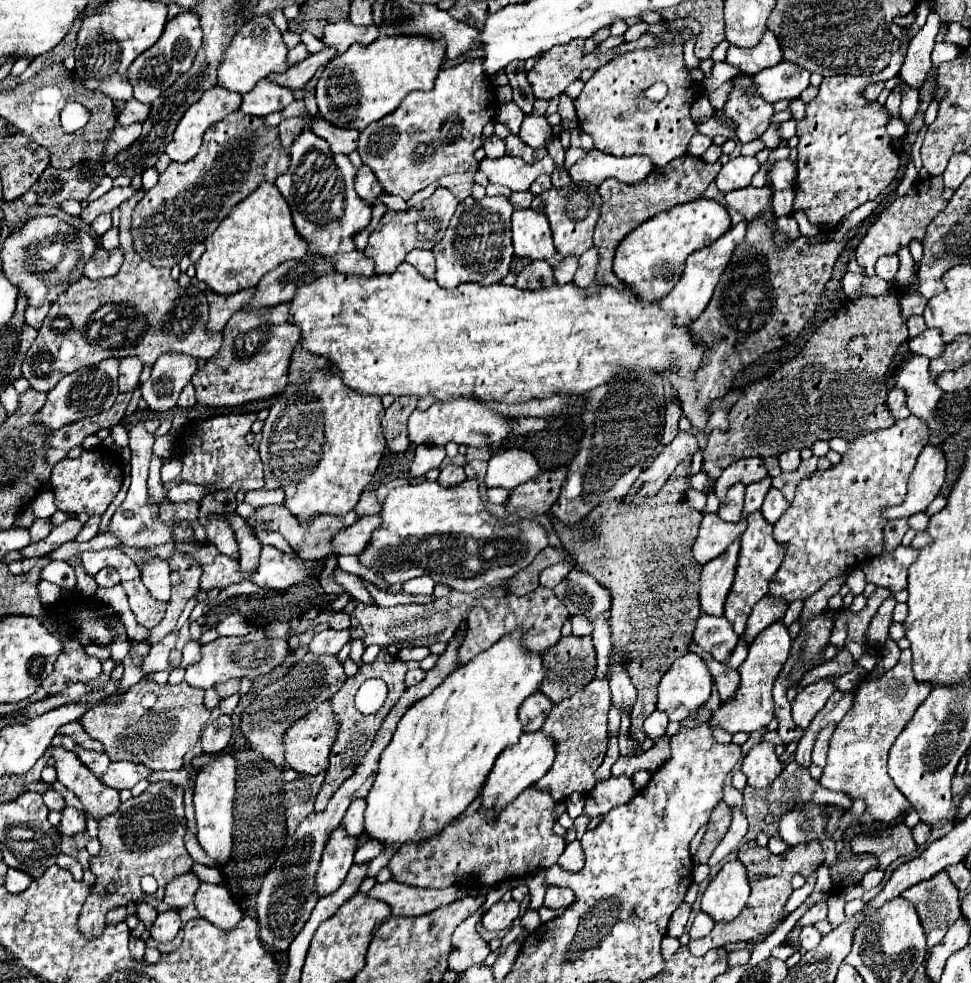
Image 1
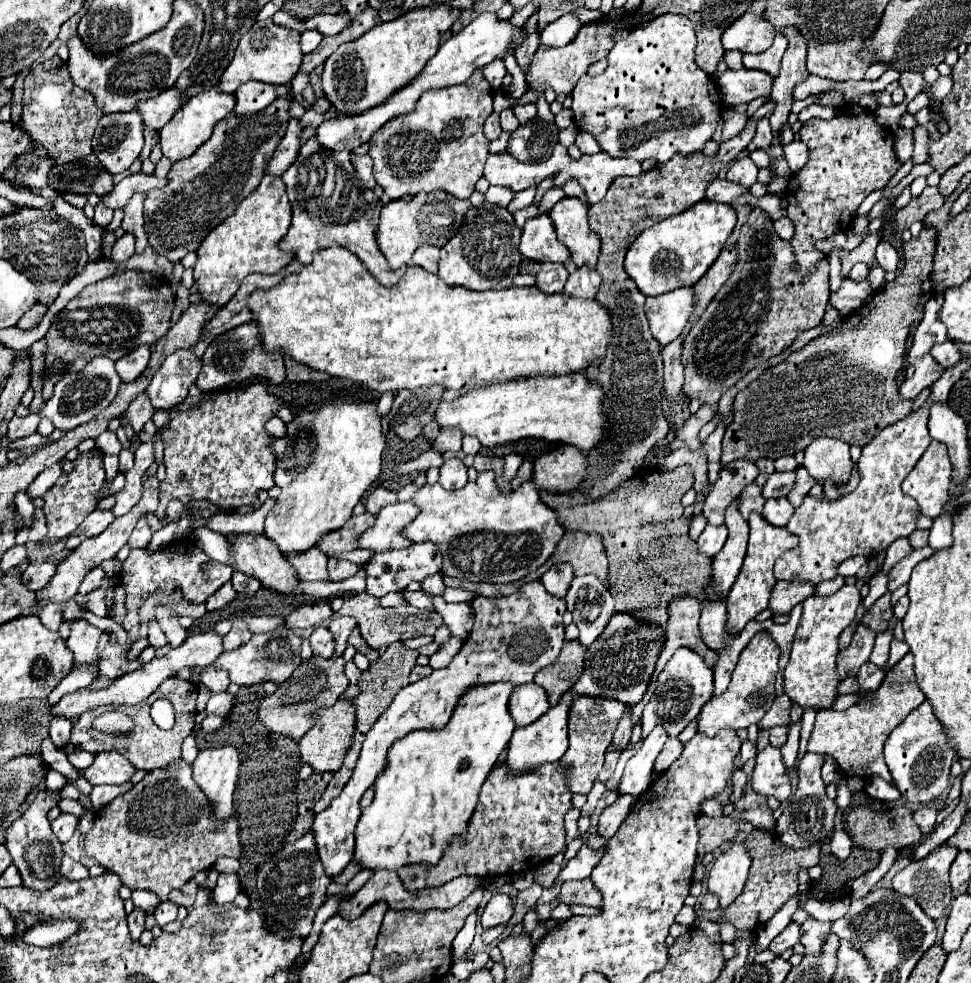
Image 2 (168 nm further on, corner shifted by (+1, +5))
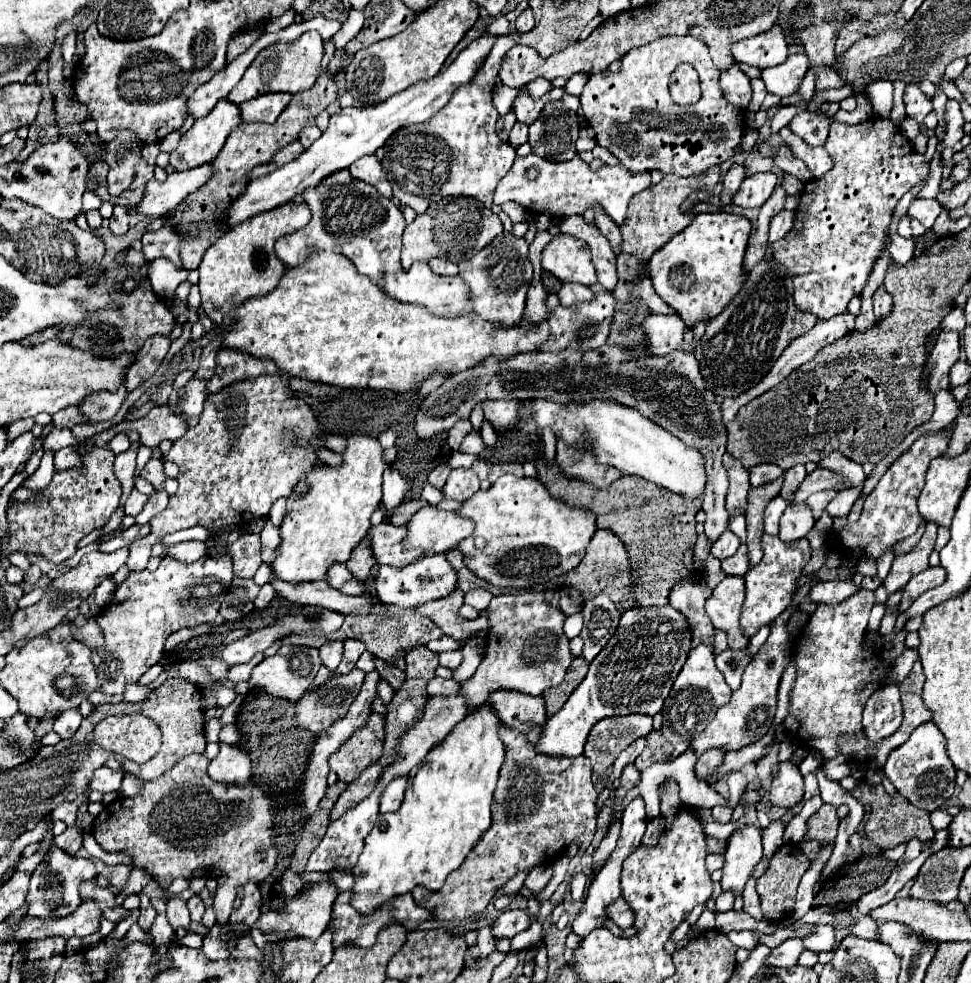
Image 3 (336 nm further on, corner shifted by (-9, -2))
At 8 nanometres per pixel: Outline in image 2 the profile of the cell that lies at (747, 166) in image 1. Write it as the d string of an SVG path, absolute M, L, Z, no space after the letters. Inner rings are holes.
M748 156L738 158L738 160L730 166L730 170L726 172L726 178L728 178L730 182L736 182L736 184L746 186L746 188L750 188L750 186L756 182L756 176L758 176L758 166L756 166Z

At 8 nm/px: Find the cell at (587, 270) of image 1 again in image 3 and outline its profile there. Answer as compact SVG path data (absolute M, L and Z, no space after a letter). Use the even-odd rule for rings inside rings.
M610 291L596 293L592 301L584 301L578 307L558 307L554 315L556 321L550 321L552 327L552 337L544 343L542 351L560 351L560 349L576 349L576 351L588 351L588 349L598 349L606 343L608 337L608 327L612 321L616 309L616 297Z

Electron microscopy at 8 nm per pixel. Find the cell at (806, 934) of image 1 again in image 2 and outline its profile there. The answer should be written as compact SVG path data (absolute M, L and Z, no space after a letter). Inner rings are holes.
M790 922L774 940L772 944L768 946L768 950L772 950L776 956L780 956L786 948L792 948L800 938L800 924L796 922Z

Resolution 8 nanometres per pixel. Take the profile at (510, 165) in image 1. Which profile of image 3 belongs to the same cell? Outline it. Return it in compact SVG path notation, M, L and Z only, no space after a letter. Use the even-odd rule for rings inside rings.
M526 155L522 159L516 159L512 169L502 177L502 181L494 191L494 203L500 205L504 201L516 201L528 213L534 215L548 213L556 219L568 215L582 215L584 209L598 203L612 217L612 221L622 225L622 221L626 219L628 201L632 199L632 195L644 191L648 185L650 185L650 173L646 171L632 173L626 171L626 167L622 165L614 167L602 165L598 171L590 171L588 164L578 155L566 163L550 163L538 155ZM530 167L536 167L536 179L530 179L528 175Z

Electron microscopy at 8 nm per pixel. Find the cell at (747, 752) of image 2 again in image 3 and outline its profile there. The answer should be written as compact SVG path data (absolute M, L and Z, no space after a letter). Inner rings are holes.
M730 773L728 775L728 787L730 787L730 807L736 807L738 805L738 799L742 795L742 791L746 789L748 781L744 779L742 773Z

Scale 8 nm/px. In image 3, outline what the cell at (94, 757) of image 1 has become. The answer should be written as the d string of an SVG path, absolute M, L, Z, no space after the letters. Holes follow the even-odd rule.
M70 709L70 711L64 711L58 715L58 719L54 723L54 731L62 739L70 739L78 731L80 723L82 723L82 715L78 713L78 709Z

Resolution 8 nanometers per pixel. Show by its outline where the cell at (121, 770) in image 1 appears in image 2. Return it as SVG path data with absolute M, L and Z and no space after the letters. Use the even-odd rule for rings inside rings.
M100 752L96 754L96 760L90 768L86 768L84 778L96 786L96 784L124 784L134 774L134 766L128 762L126 756L118 752Z

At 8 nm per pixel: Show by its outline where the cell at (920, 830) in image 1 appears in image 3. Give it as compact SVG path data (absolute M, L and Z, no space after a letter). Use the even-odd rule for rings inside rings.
M938 809L938 811L932 811L930 813L930 821L932 821L934 831L940 831L940 829L948 829L948 825L952 823L952 817L946 811Z

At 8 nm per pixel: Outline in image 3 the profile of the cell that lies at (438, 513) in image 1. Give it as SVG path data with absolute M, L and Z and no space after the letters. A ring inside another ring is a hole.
M514 475L498 477L498 481L488 491L474 493L474 497L464 501L456 513L460 517L472 519L476 525L474 533L456 545L456 549L464 555L464 565L476 577L488 581L494 587L524 589L524 587L546 583L552 577L558 577L574 569L582 561L582 555L596 531L594 513L578 507L570 507L550 497L548 489L538 479L514 477Z

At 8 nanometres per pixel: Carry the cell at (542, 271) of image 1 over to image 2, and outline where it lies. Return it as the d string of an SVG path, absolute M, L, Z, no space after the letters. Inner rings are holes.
M542 264L540 272L536 274L538 280L538 288L544 294L558 294L564 290L568 272L564 268L564 264Z

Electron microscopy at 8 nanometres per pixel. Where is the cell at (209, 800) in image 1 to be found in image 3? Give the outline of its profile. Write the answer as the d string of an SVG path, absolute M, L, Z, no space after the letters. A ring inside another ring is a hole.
M220 745L218 757L208 765L208 775L218 783L242 785L250 779L250 767L252 763L246 751L232 745Z

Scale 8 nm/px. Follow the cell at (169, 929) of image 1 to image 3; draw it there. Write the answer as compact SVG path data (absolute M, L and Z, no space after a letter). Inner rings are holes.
M172 897L168 901L168 921L174 929L180 929L180 927L188 927L190 925L190 913L188 913L188 907L186 907L186 901L182 901L180 897Z

